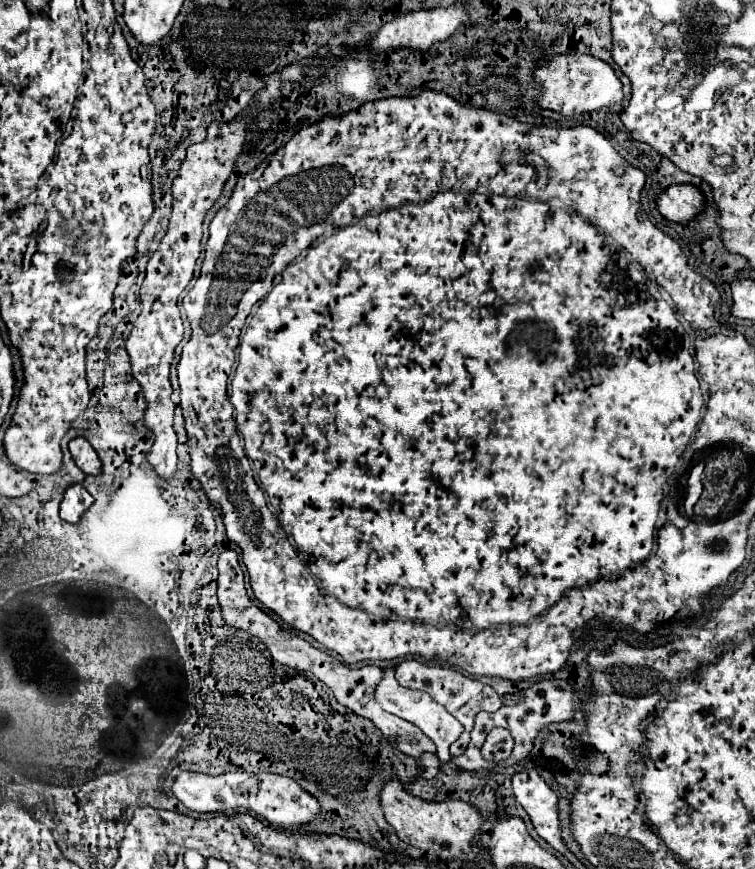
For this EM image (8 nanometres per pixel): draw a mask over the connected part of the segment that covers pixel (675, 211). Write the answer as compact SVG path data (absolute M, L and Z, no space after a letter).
M673 184L657 194L657 210L671 222L689 222L705 206L701 190L693 184Z

